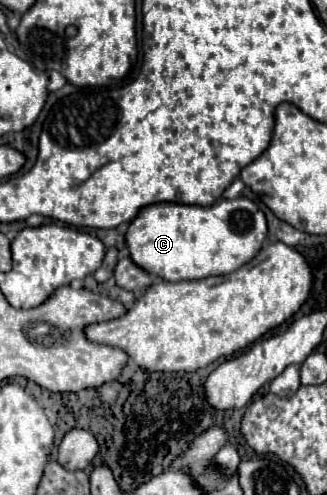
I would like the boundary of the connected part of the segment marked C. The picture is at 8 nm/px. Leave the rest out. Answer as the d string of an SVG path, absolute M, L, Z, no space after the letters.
M246 197L220 199L220 203L208 207L164 201L146 205L138 211L138 215L128 225L126 245L130 249L130 259L146 273L162 277L164 281L184 281L184 279L204 279L210 275L224 275L242 267L260 251L266 233L268 227L264 213L260 213L260 207Z

